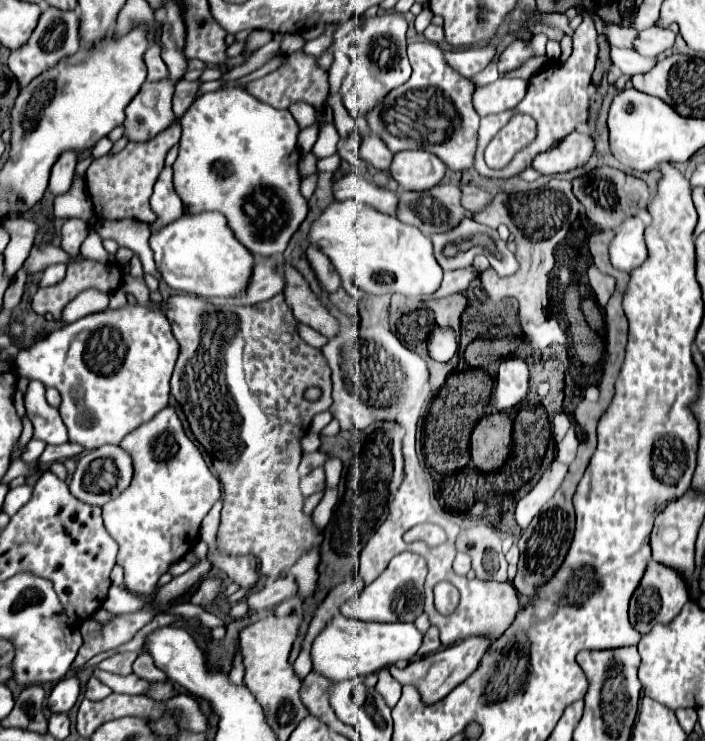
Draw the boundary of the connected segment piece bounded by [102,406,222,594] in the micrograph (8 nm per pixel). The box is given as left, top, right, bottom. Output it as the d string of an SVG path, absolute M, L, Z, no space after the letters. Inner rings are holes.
M164 408L150 422L138 426L130 432L122 442L122 450L126 450L134 464L134 478L130 486L116 496L112 502L102 506L102 518L108 534L118 544L118 564L124 568L124 584L128 590L136 594L152 594L158 578L168 572L170 564L178 562L198 544L198 530L202 518L208 514L210 506L220 500L222 490L216 476L210 472L204 462L198 446L184 434L182 422L174 408Z

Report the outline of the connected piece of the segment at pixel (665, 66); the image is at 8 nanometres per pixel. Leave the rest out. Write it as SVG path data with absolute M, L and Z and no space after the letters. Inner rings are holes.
M680 56L664 58L664 60L660 60L660 62L656 64L656 68L652 68L650 72L632 76L634 88L640 90L640 92L644 92L644 94L662 98L662 100L668 102L672 108L678 108L678 104L674 102L674 98L672 98L670 92L668 92L668 76L670 76L670 70L678 64L678 60L680 60Z

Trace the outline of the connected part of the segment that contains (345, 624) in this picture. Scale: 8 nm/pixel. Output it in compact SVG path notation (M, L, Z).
M336 616L314 640L312 644L312 662L314 670L332 678L332 680L348 680L356 676L367 676L364 684L374 687L378 681L377 673L382 668L388 668L400 660L410 662L418 648L422 646L424 634L406 622L396 624L380 624L380 622L360 622L346 616Z

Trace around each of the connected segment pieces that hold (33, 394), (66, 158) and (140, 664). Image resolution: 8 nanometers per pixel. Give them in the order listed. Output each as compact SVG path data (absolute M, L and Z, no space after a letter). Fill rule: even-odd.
M30 380L26 394L24 394L24 406L28 412L28 420L34 426L34 438L44 440L46 444L64 444L68 442L66 426L58 410L48 406L44 392L46 388L42 382Z
M66 150L60 154L60 158L54 162L52 170L50 170L50 184L48 190L52 194L64 194L70 184L72 184L72 176L74 176L74 168L78 164L78 150Z
M142 650L142 652L138 654L138 658L134 660L132 672L134 672L136 676L140 676L140 678L150 678L152 682L166 682L166 680L168 680L168 676L154 666L154 660L152 660L152 656L150 656L146 650Z

